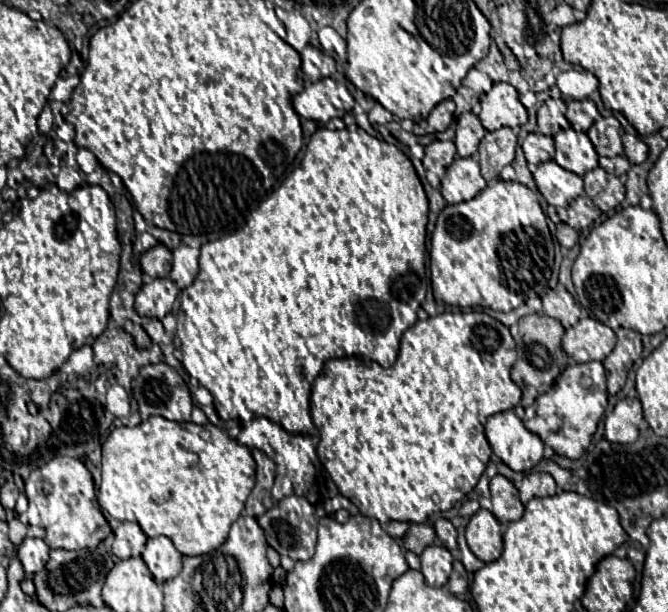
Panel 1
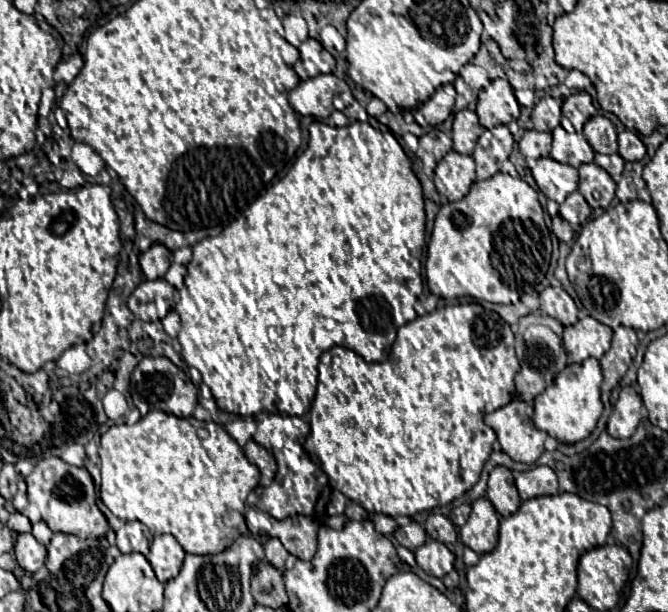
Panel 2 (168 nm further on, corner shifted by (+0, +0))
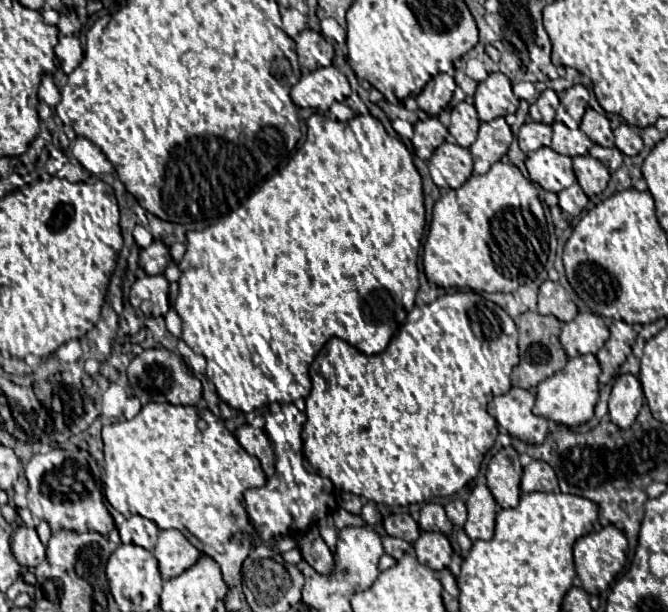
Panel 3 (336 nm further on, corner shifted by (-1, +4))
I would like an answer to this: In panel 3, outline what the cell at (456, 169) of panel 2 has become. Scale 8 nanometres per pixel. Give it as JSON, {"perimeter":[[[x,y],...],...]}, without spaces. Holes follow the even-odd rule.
{"perimeter":[[[442,143],[428,163],[432,163],[454,189],[464,185],[464,181],[472,175],[472,155],[456,143]]]}

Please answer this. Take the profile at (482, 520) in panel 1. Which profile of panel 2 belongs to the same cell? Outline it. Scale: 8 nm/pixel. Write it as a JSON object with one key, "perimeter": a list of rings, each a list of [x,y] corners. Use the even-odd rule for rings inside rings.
{"perimeter":[[[481,497],[473,503],[471,515],[467,523],[461,527],[461,541],[475,553],[485,555],[495,549],[497,537],[499,537],[499,517],[489,499]]]}

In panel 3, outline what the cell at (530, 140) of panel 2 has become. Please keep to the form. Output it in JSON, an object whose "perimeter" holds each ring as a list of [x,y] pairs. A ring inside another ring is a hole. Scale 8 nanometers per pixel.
{"perimeter":[[[528,121],[520,127],[518,131],[518,143],[520,143],[520,149],[530,155],[534,153],[536,149],[540,147],[546,147],[550,145],[552,141],[552,127],[546,125],[546,123],[536,123],[536,121]]]}

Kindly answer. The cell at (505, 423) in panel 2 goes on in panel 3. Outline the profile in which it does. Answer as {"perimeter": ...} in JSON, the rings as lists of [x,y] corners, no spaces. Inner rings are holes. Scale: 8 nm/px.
{"perimeter":[[[512,387],[508,393],[498,395],[488,403],[488,413],[510,435],[518,439],[528,439],[528,443],[542,443],[548,435],[548,419],[534,415],[532,407],[534,393]]]}

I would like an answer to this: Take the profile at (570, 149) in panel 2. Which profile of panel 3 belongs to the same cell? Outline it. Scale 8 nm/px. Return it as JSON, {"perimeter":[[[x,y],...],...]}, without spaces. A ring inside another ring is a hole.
{"perimeter":[[[554,121],[552,123],[552,149],[556,153],[568,155],[568,157],[576,157],[576,155],[588,155],[590,147],[594,145],[584,133],[577,129],[570,129],[564,123]]]}

